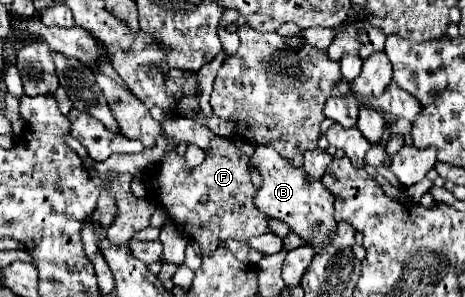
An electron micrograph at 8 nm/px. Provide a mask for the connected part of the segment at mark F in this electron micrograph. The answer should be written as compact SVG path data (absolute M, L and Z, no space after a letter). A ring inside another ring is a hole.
M217 138L211 142L211 148L207 150L205 162L201 166L197 166L193 172L185 172L181 158L175 152L165 154L161 160L161 170L157 172L151 194L155 194L157 200L167 206L169 216L177 224L181 224L183 230L191 238L195 238L199 242L199 246L203 248L203 254L213 252L219 246L219 242L223 242L223 240L229 240L229 238L247 240L251 236L267 232L267 216L263 212L259 212L255 208L255 202L253 202L255 200L255 186L251 184L251 178L249 178L247 156L235 144L227 142L225 138Z

